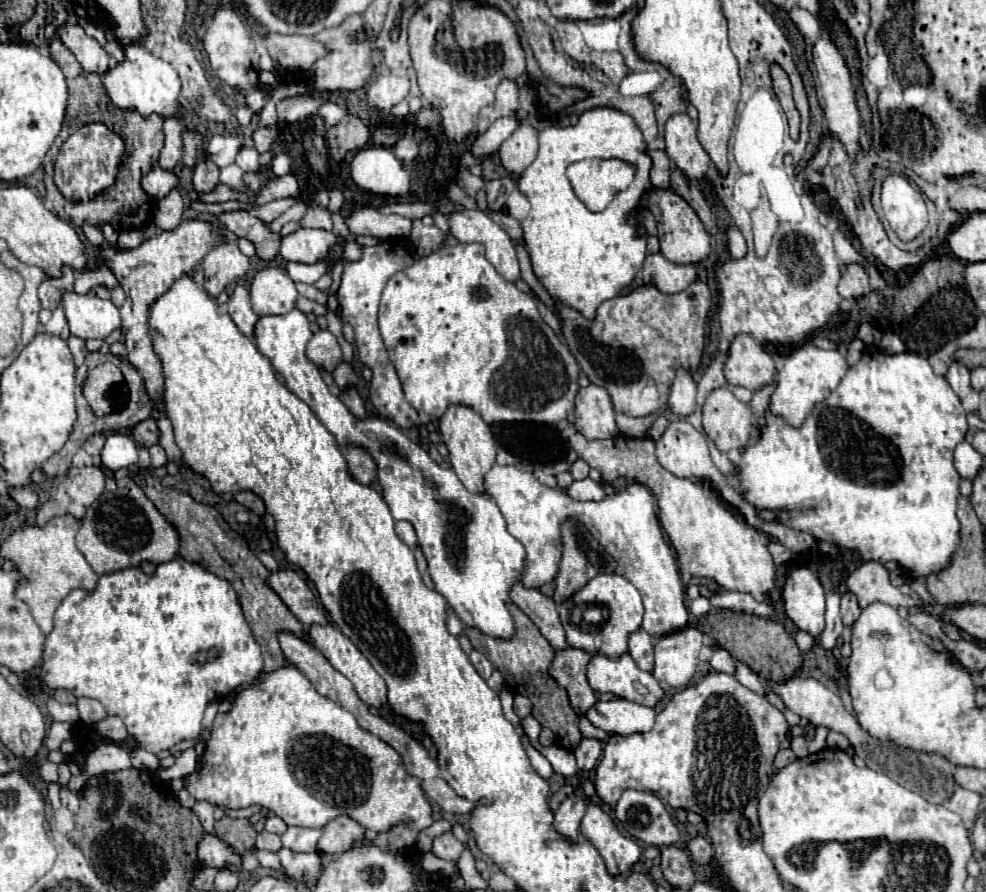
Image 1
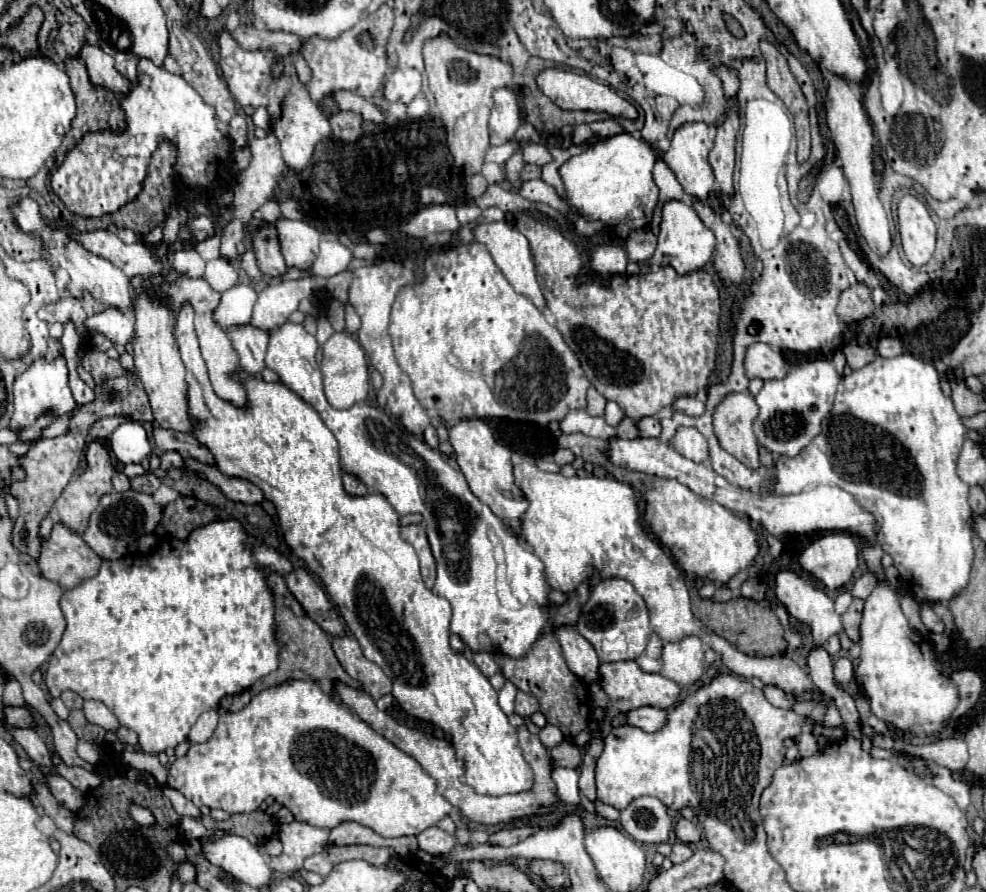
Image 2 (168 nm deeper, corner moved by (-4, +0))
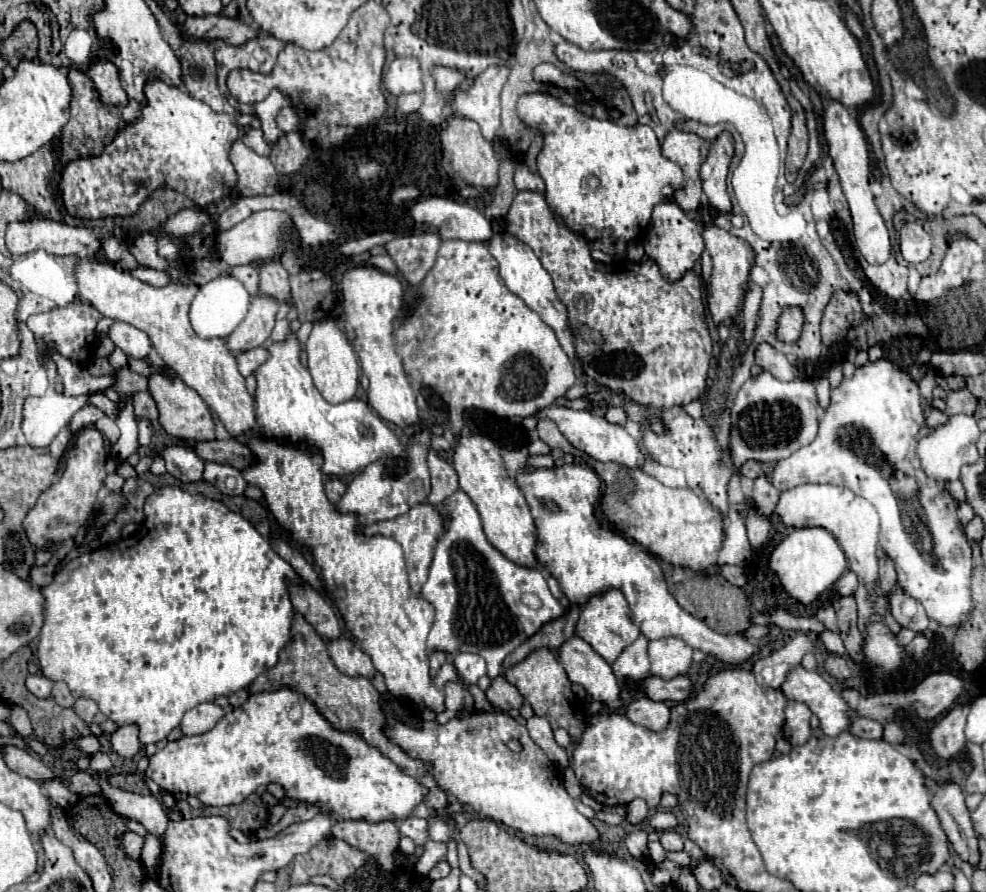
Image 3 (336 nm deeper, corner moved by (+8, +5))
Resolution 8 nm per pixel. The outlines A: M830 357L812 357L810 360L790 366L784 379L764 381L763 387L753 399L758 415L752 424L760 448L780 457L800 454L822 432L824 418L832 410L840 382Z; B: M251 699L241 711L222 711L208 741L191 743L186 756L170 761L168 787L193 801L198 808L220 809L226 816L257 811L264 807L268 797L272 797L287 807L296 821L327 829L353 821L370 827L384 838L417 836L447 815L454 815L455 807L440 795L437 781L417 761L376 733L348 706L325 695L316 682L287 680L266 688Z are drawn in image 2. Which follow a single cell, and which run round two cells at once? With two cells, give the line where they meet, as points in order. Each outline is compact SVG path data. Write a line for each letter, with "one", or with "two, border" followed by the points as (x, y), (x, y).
A: one
B: one

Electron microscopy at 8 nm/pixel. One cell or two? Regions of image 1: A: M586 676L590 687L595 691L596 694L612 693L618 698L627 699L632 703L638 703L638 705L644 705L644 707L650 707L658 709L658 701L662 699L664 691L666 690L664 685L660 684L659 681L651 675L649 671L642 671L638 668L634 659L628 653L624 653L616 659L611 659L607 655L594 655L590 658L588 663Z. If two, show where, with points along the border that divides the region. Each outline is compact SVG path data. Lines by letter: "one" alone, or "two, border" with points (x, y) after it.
A: one

